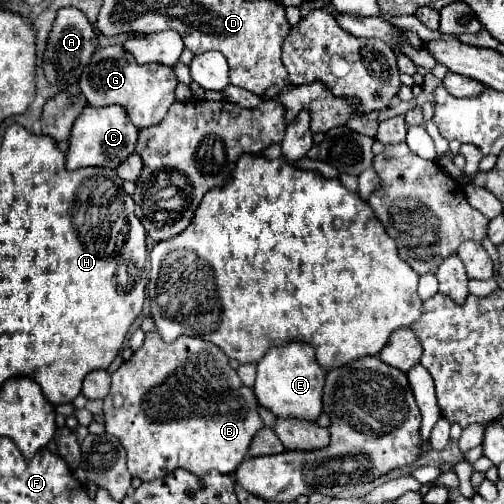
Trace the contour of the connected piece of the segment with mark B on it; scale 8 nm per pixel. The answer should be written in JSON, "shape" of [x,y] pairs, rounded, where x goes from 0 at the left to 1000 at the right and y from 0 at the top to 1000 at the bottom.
{"shape":[[[312,659],[292,663],[284,687],[228,734],[204,817],[212,857],[236,865],[252,897],[260,944],[284,956],[319,948],[347,929],[367,929],[387,944],[419,933],[454,940],[482,917],[498,869],[522,845],[502,774],[478,762],[470,738],[454,726],[454,710],[427,683],[383,667],[355,667],[347,679],[331,683]]]}

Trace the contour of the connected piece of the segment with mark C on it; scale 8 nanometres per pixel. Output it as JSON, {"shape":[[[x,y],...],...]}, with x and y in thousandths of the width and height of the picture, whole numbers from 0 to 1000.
{"shape":[[[173,210],[165,226],[149,238],[141,270],[137,270],[137,302],[133,302],[133,337],[153,337],[169,329],[208,329],[232,333],[252,310],[268,302],[268,286],[276,274],[276,258],[260,238],[252,238],[252,222],[236,210],[188,214]]]}

